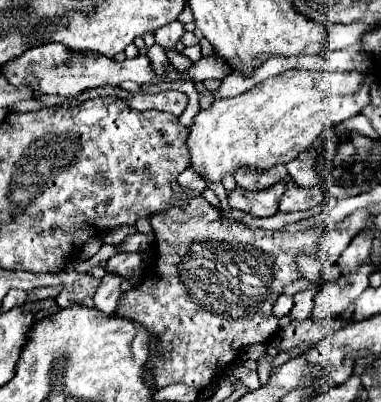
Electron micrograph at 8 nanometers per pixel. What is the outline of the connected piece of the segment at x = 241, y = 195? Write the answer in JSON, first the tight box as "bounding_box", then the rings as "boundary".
{"bounding_box":[228,182,284,218],"boundary":[[[278,182],[266,190],[256,190],[256,192],[242,190],[236,186],[232,192],[228,192],[228,202],[232,208],[244,210],[258,218],[266,218],[278,212],[278,202],[282,192],[284,192],[284,182]]]}

